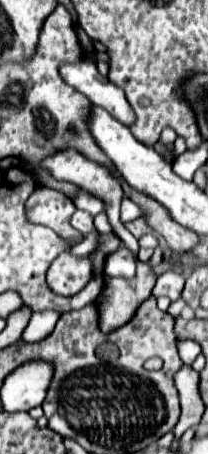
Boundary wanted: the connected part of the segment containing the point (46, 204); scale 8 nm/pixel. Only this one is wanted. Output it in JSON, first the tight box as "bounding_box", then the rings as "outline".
{"bounding_box":[25,185,81,239],"outline":[[[39,185],[29,195],[25,207],[27,207],[27,217],[31,219],[31,223],[47,225],[65,239],[81,237],[79,231],[75,231],[69,222],[71,210],[76,210],[76,207],[63,193]]]}

